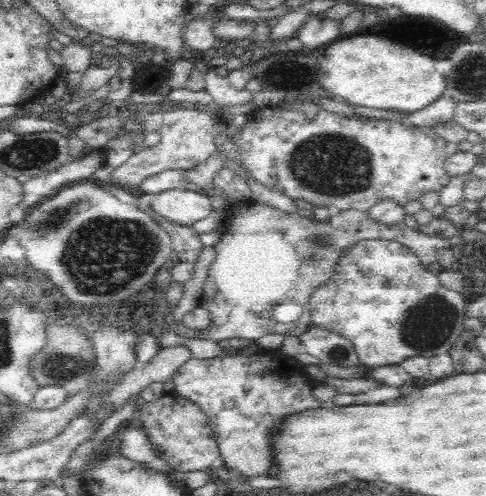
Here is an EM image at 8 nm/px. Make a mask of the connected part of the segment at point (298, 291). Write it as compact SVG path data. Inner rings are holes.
M255 202L231 210L220 231L221 238L213 246L216 254L208 266L208 276L203 282L203 294L199 305L210 311L212 319L212 325L201 332L200 338L208 338L216 342L232 338L245 338L256 342L268 334L283 334L286 337L300 338L311 326L308 303L312 292L332 276L334 263L336 259L339 259L344 248L351 247L359 240L382 239L399 242L418 257L428 272L436 276L445 270L438 263L437 252L441 248L452 248L448 239L418 233L403 222L394 226L384 226L378 222L372 222L365 212L358 210L346 210L332 217L328 222L316 222L298 213L286 213L271 205ZM287 301L302 306L301 316L294 323L280 324L274 319L272 313L276 305Z

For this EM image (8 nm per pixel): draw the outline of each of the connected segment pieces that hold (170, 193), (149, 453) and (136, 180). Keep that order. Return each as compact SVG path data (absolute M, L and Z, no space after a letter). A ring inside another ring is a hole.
M179 186L155 195L148 205L153 214L168 222L191 226L212 211L210 203L206 195Z
M129 429L120 438L119 453L128 460L136 463L148 464L151 468L164 472L172 472L165 462L156 458L153 448L146 440L145 434L137 429Z
M182 106L176 110L170 110L170 112L166 111L163 114L159 143L148 151L134 153L124 164L112 169L106 183L114 188L128 191L136 189L147 176L152 176L152 174L167 170L193 169L217 152L219 147L218 127L218 120L207 109L200 110Z

